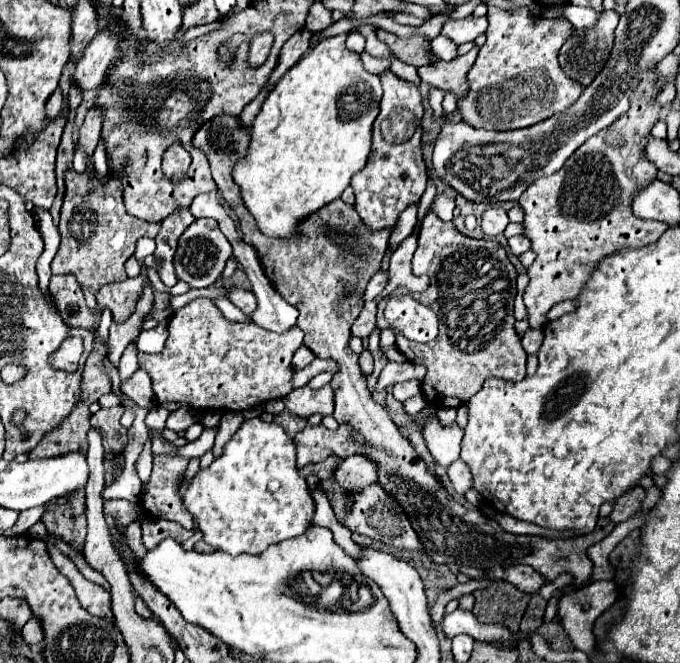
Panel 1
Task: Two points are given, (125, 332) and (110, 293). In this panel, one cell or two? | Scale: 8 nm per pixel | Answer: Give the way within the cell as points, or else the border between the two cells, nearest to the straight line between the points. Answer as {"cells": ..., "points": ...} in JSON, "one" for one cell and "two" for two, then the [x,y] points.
{"cells":"two","points":[[114,323],[122,324],[135,311],[137,302],[142,298],[144,287],[146,286],[147,280]]}

